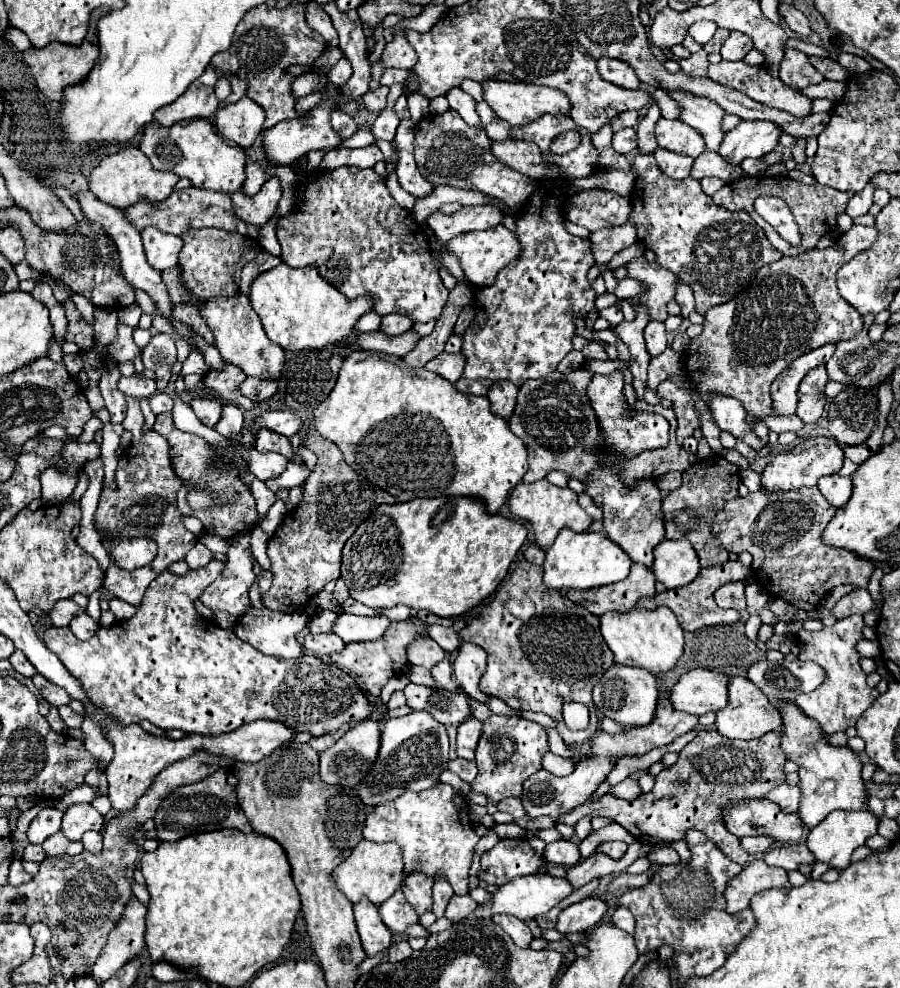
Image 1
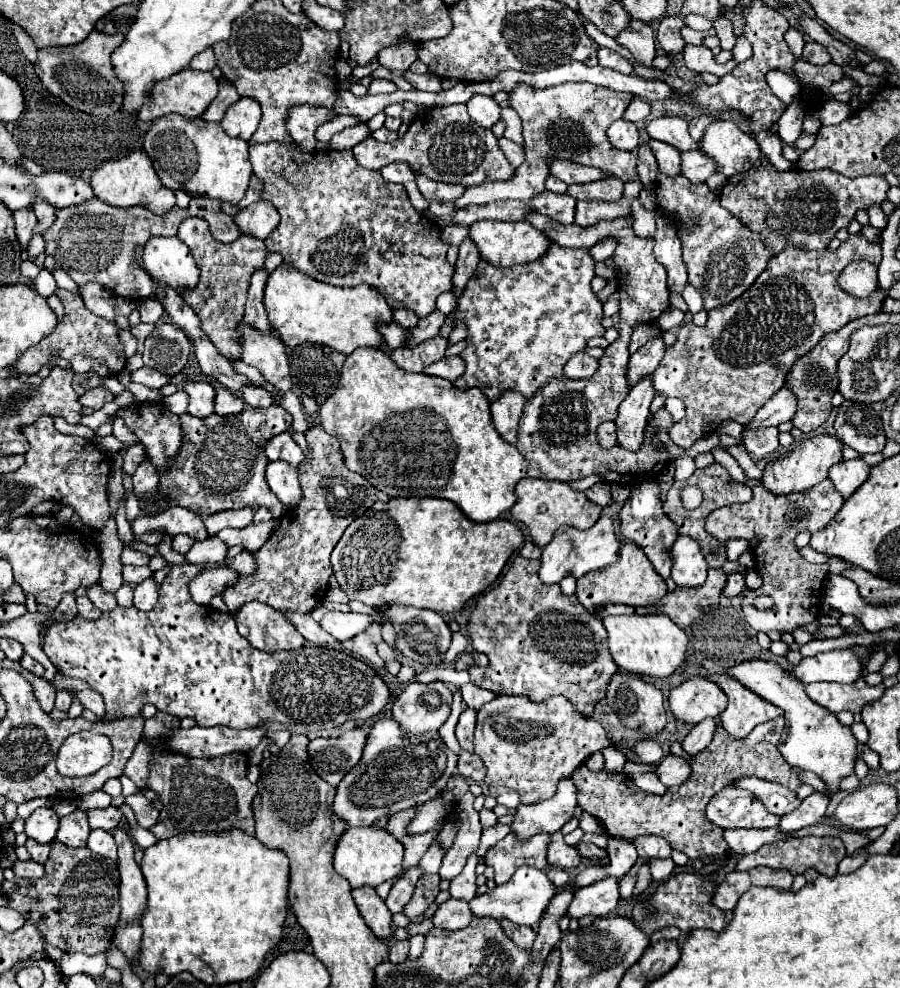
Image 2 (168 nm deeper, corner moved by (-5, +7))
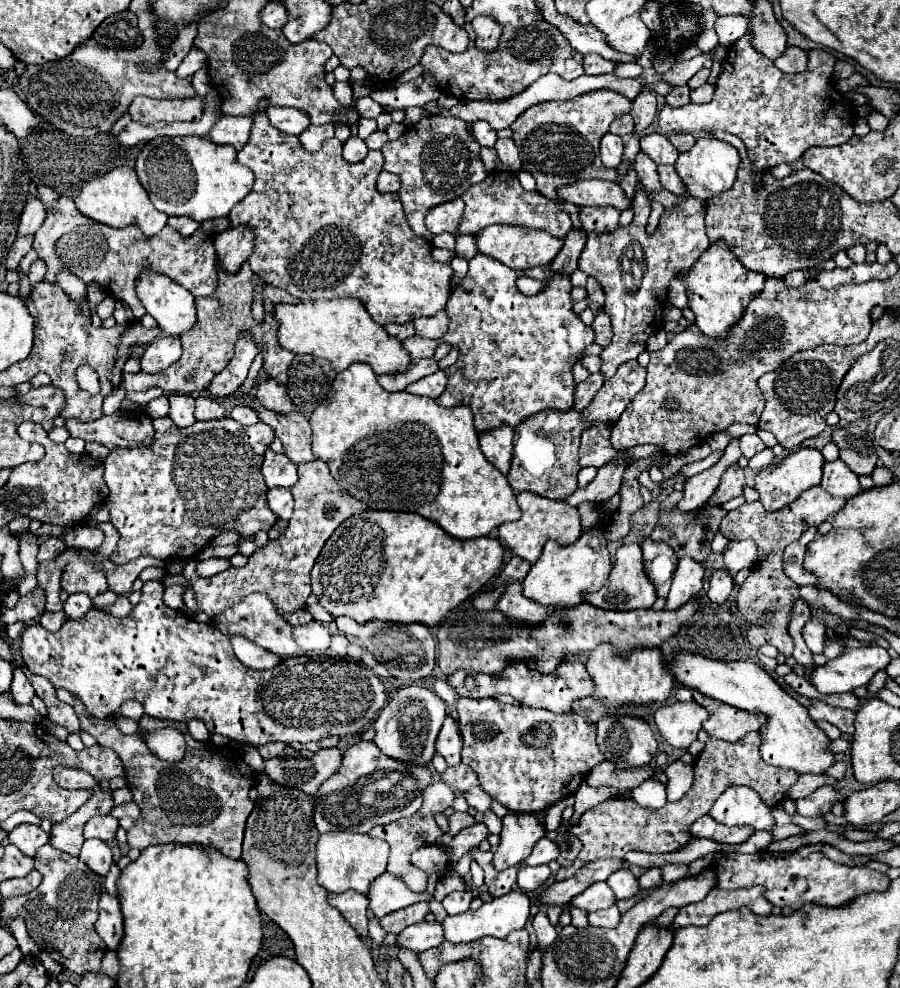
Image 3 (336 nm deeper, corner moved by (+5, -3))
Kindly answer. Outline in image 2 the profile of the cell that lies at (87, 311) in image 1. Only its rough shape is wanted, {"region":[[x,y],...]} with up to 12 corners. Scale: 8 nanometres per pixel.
{"region":[[55,269],[53,277],[61,289],[79,293],[79,285],[63,271]]}

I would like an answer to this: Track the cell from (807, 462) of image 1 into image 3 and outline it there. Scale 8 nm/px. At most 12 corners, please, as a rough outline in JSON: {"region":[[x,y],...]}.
{"region":[[797,449],[755,477],[767,511],[821,483],[817,449]]}

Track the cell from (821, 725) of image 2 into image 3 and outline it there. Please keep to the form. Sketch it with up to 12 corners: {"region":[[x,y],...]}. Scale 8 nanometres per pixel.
{"region":[[665,659],[685,687],[765,713],[765,763],[823,773],[829,739],[755,661]]}

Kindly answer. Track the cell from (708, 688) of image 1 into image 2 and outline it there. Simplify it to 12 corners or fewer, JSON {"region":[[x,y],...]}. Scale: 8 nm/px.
{"region":[[707,677],[671,689],[669,707],[685,723],[717,717],[727,695]]}

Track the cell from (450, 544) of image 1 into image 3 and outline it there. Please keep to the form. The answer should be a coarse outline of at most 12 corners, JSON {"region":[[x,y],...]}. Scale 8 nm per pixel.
{"region":[[417,513],[343,521],[311,569],[333,617],[435,627],[505,549]]}

